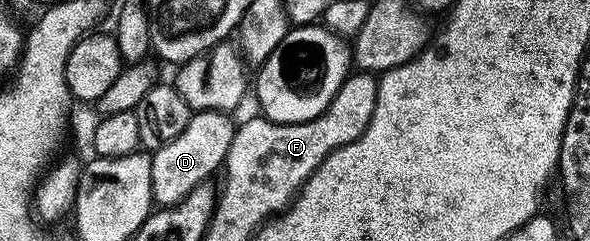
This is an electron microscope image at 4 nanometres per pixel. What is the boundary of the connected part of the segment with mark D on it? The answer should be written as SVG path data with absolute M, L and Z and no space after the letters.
M194 112L174 138L152 152L151 182L153 203L158 206L179 204L196 186L207 183L214 171L226 162L236 124L225 112Z

